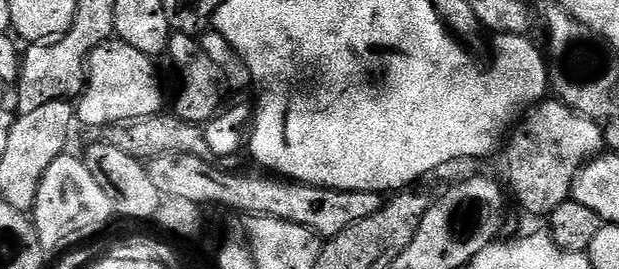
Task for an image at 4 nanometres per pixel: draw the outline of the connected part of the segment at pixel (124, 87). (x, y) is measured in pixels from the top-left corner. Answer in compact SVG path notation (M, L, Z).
M118 38L106 40L91 52L89 75L78 97L77 120L91 128L101 130L108 124L121 124L124 120L136 120L155 116L164 111L163 88L155 73L156 61L150 56L133 50Z

